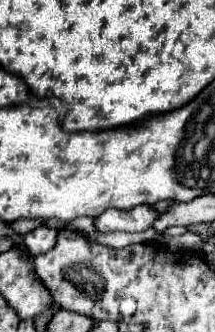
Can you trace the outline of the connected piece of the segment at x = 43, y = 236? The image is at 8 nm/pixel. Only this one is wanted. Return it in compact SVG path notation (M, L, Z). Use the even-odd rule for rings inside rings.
M40 226L24 236L24 244L32 256L38 256L40 252L48 252L52 244L56 244L56 230L48 226Z

